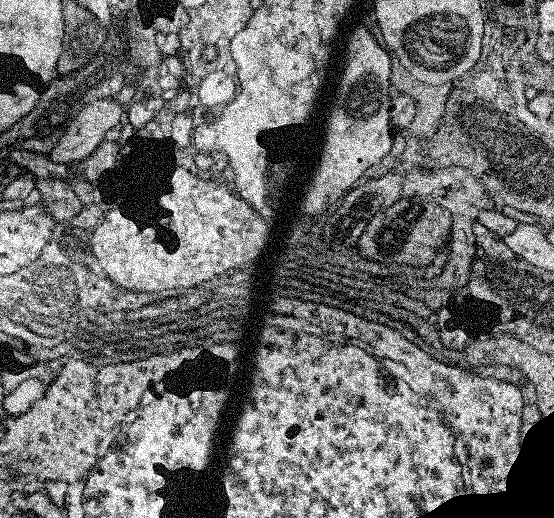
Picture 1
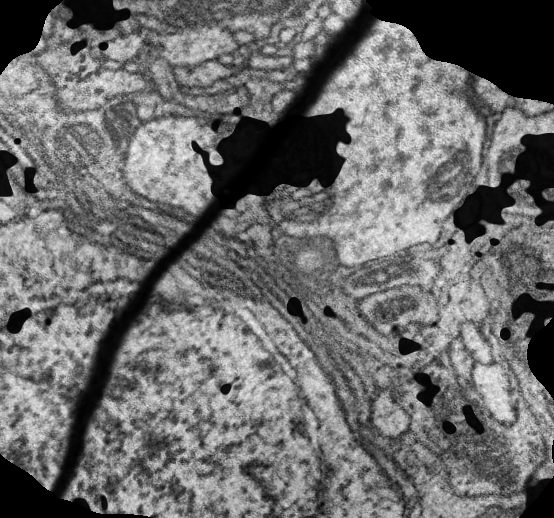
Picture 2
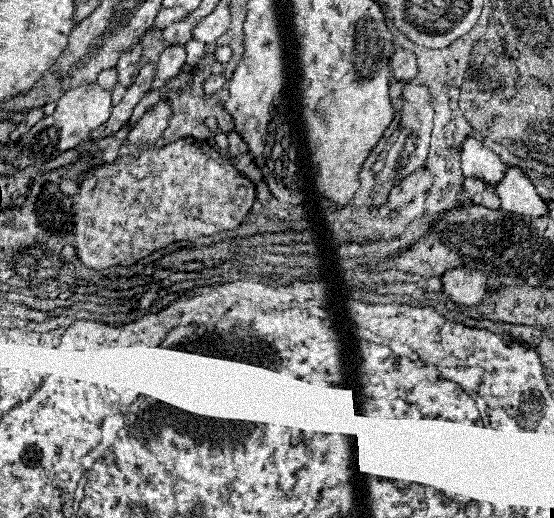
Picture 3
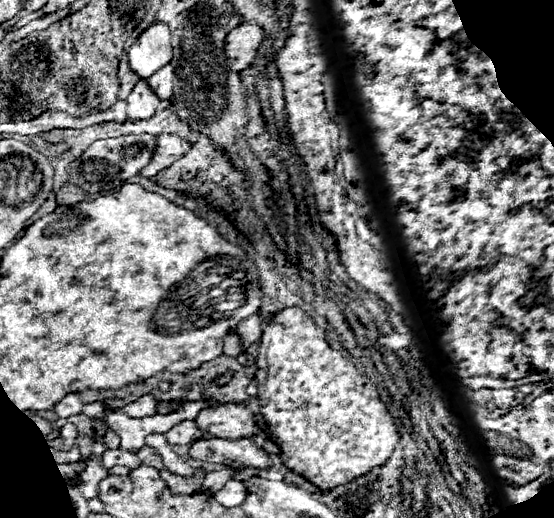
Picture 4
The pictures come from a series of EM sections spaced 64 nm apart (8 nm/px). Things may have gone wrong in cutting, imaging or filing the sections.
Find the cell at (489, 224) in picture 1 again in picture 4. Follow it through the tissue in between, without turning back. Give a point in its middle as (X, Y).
(141, 102)

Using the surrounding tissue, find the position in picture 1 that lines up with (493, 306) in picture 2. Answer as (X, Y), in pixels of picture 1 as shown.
(485, 171)

